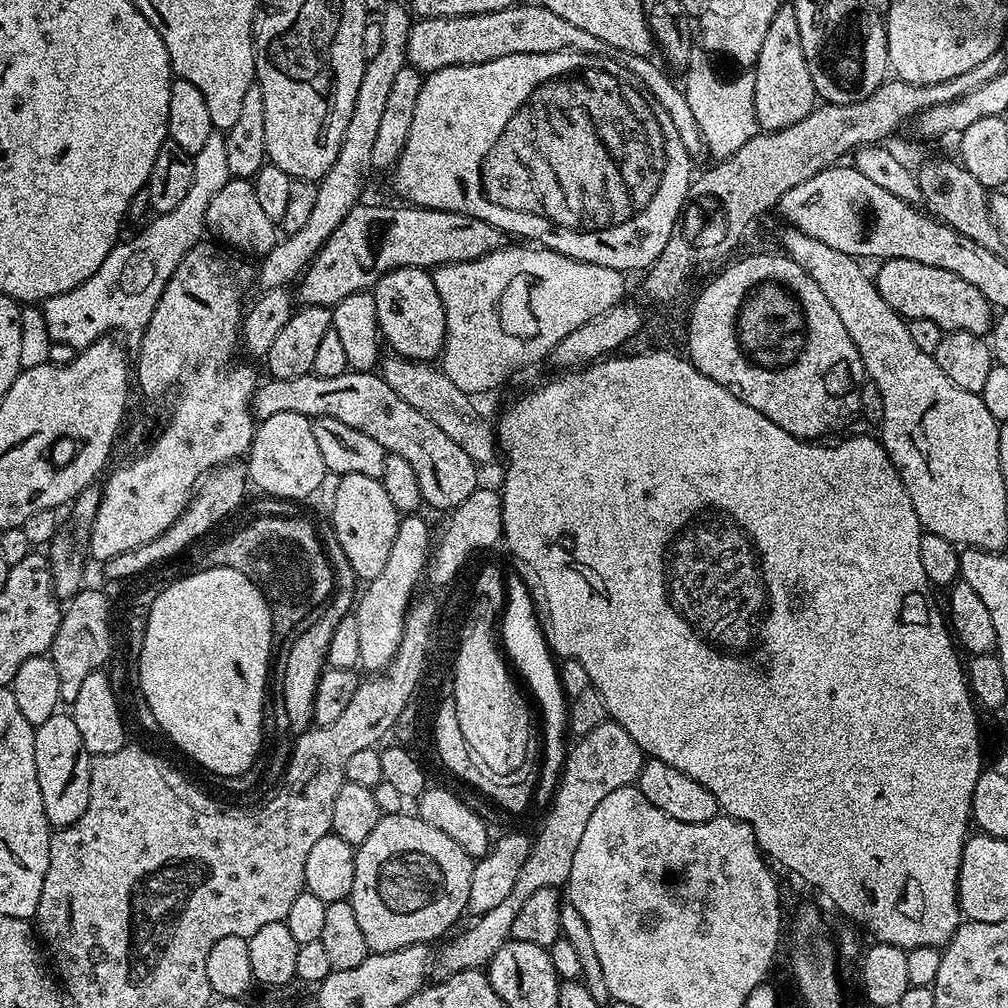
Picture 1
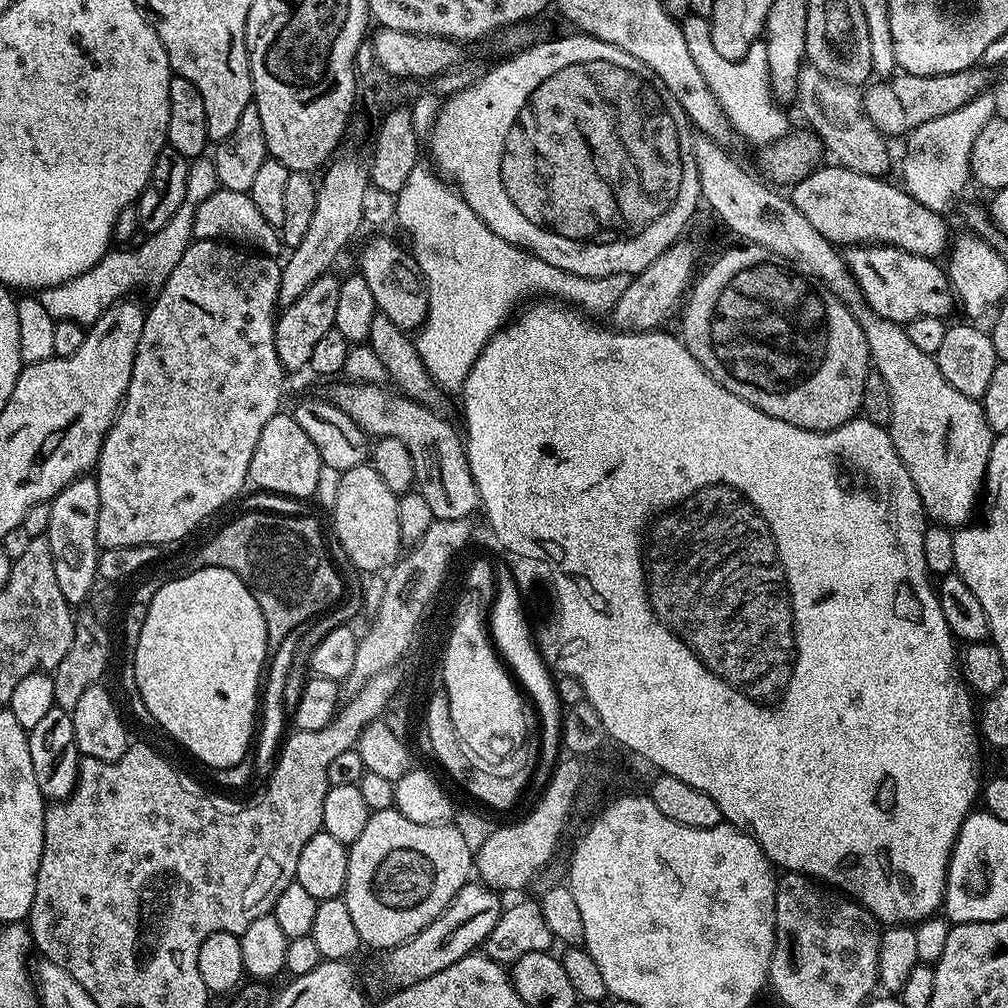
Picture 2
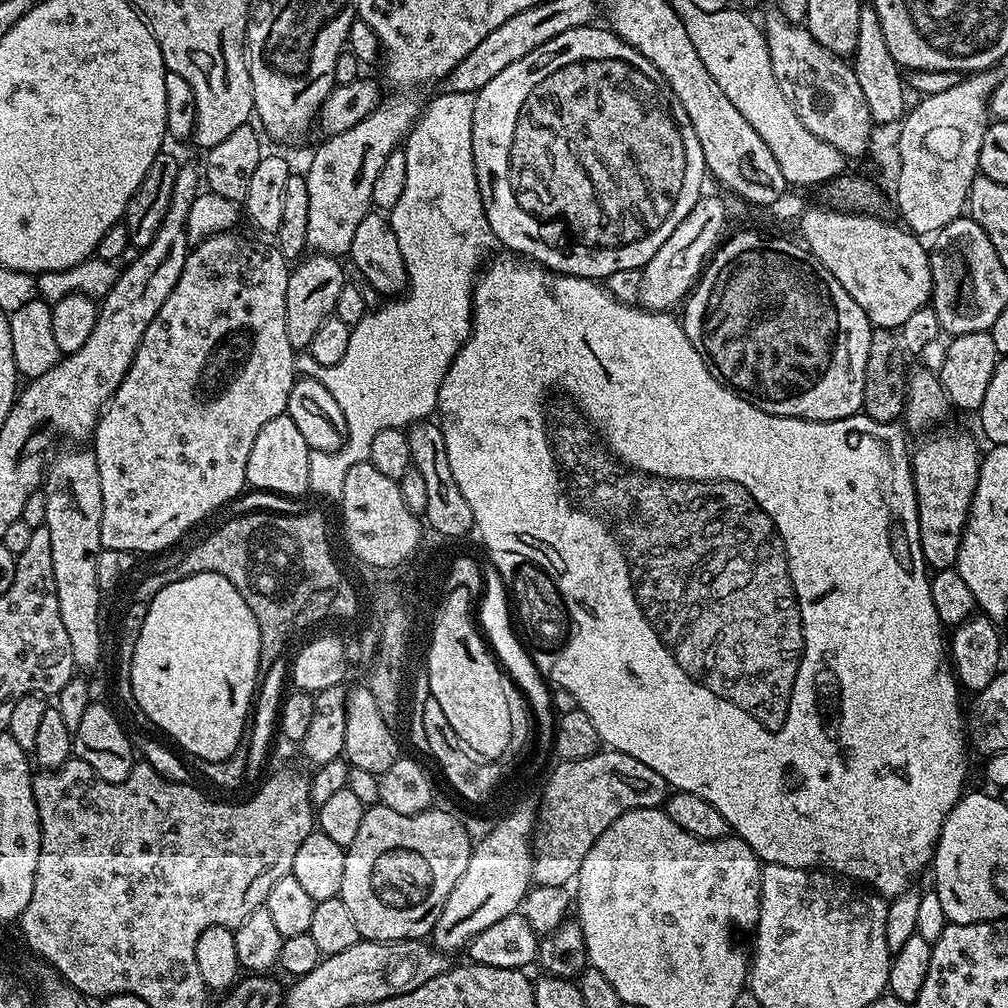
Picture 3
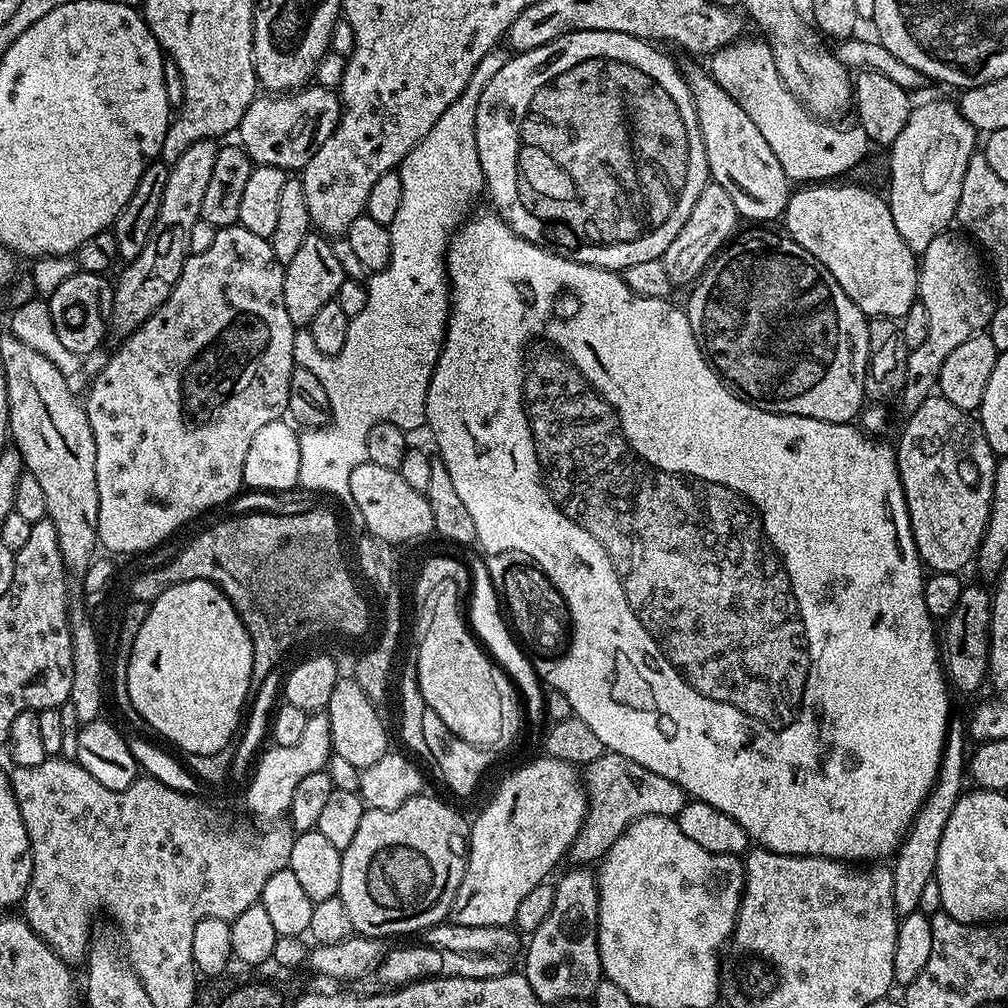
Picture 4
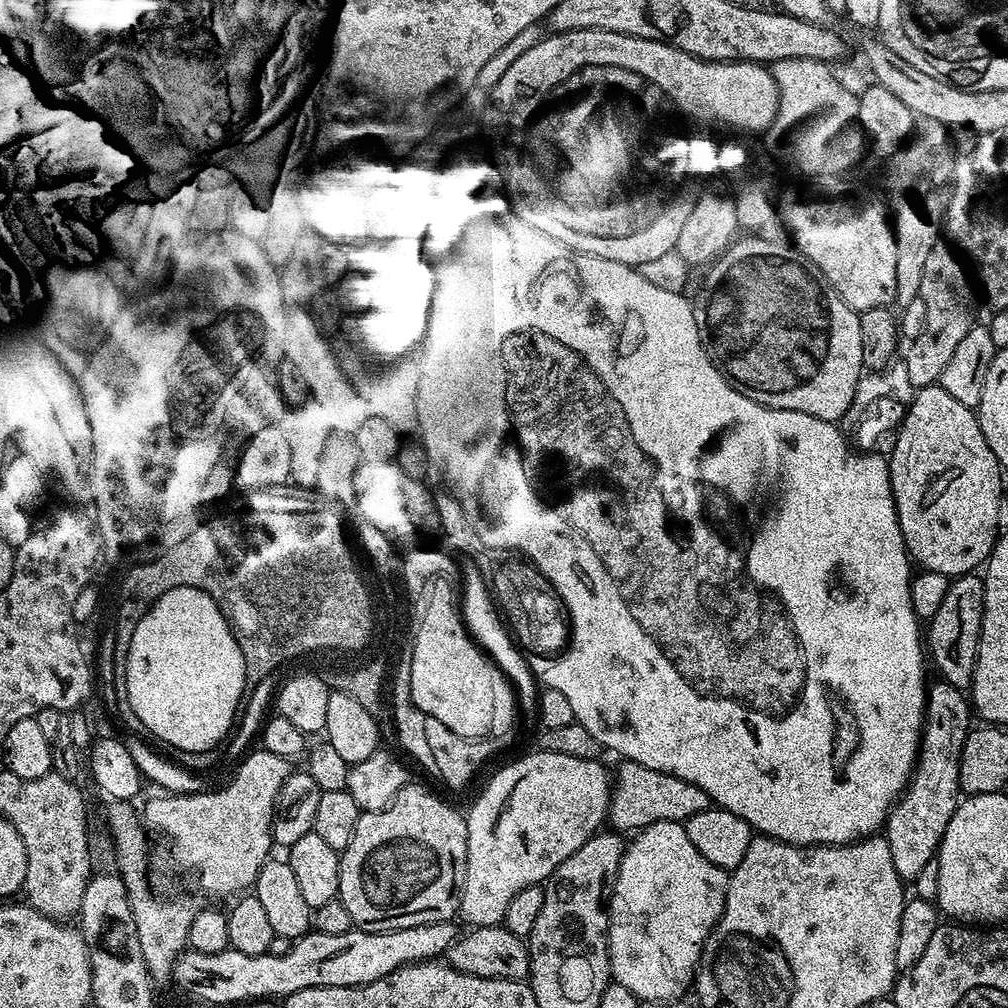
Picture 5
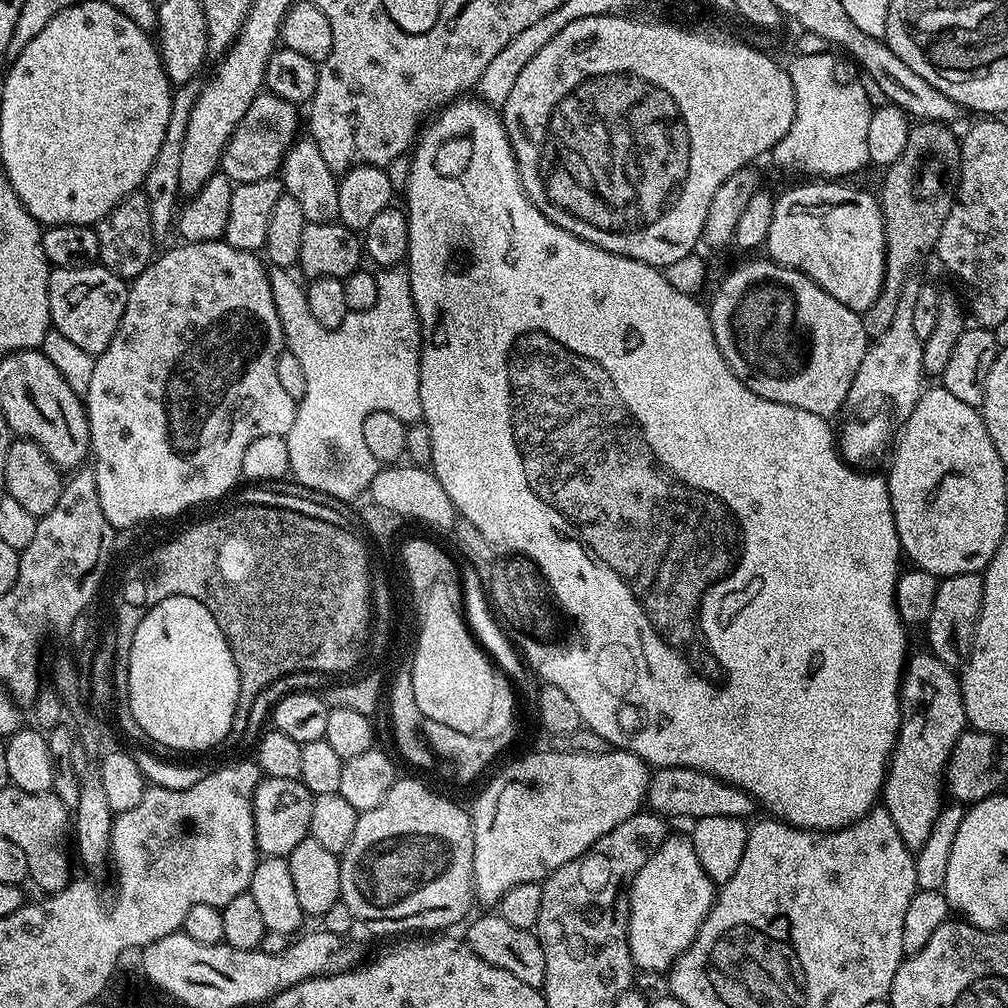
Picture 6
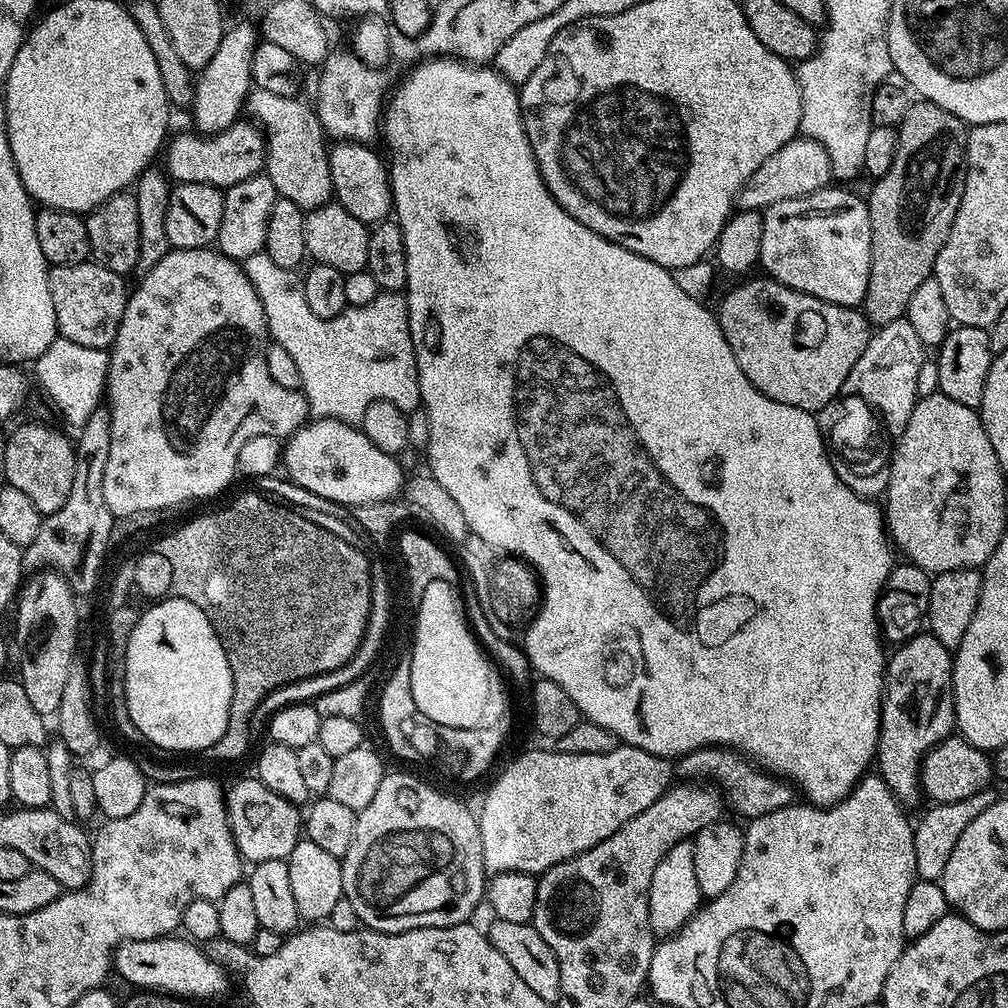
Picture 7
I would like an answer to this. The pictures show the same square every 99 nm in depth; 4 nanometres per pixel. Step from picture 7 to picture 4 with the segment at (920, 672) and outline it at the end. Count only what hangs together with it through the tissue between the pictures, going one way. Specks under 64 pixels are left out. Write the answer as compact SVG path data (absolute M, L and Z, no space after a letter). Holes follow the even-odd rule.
M949 723L948 736L944 739L944 753L940 759L940 769L936 775L936 784L930 790L926 802L912 819L912 825L908 827L908 833L904 835L899 848L894 853L894 859L891 861L892 881L894 882L894 906L896 907L897 917L908 916L911 912L919 909L922 902L922 889L926 887L926 882L934 879L936 874L936 863L938 862L938 846L942 846L942 830L946 830L946 822L950 818L950 810L960 800L966 785L966 752L964 756L964 736L966 740L966 728L963 723Z

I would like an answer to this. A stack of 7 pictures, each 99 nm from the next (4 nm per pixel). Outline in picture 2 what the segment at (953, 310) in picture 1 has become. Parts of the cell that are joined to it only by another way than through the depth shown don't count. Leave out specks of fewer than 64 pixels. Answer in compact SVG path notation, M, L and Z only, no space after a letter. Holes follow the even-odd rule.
M858 244L849 247L843 253L843 257L848 264L848 269L852 271L852 277L856 279L857 286L860 287L865 304L871 308L872 312L882 318L907 326L914 318L922 318L923 316L951 317L952 302L954 306L952 286L948 280L947 272L935 259L910 254L892 244Z

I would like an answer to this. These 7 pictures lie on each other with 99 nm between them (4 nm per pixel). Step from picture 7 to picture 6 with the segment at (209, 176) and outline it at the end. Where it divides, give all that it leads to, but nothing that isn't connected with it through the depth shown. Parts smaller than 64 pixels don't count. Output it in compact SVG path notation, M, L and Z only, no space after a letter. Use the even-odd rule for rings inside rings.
M261 94L254 98L250 110L242 114L242 122L236 124L232 137L228 139L228 145L220 159L219 171L225 172L232 179L233 185L245 184L246 182L258 182L267 176L276 176L281 171L281 164L289 148L296 143L298 133L302 128L302 116L298 113L297 105L286 102L282 98L271 94Z

